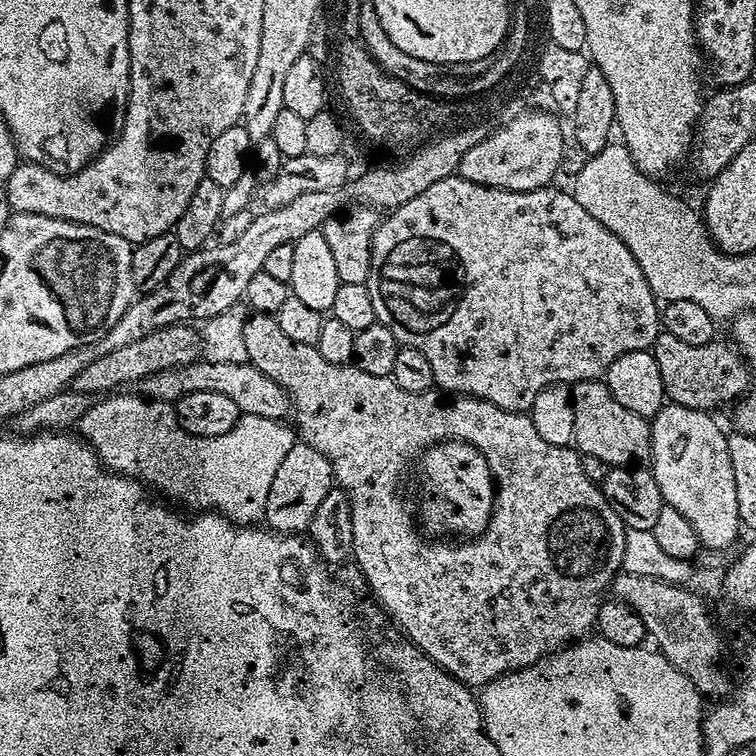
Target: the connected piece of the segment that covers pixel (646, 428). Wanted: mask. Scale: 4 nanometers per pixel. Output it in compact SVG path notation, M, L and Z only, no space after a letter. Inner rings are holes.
M603 379L580 380L571 385L574 408L574 444L583 455L602 458L609 466L632 466L644 462L652 455L652 429L643 416L626 410L610 394Z

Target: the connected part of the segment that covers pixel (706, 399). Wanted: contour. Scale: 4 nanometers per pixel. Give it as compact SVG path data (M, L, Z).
M662 330L650 351L661 371L664 395L671 403L709 411L716 406L735 403L751 387L752 372L746 360L737 349L722 343L722 340L712 341L706 346L689 346L675 338L674 334Z

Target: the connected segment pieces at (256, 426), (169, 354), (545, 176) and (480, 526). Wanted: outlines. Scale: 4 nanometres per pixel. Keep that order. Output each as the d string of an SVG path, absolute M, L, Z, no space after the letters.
M112 394L101 402L93 403L92 409L80 419L78 425L78 432L86 443L96 451L96 457L100 459L100 463L105 468L119 472L122 476L131 476L133 478L139 478L145 485L153 486L157 484L158 487L164 488L168 484L168 480L173 480L172 492L176 496L181 496L186 503L192 507L192 510L211 510L221 516L224 516L227 520L231 520L233 524L239 524L241 526L256 526L264 519L264 511L266 510L266 498L270 498L270 485L274 482L274 474L278 470L278 465L282 462L282 458L286 458L286 454L290 454L290 450L298 442L298 436L291 427L287 428L287 423L271 420L270 418L258 418L257 416L241 415L241 418L237 424L235 424L230 430L226 430L226 434L218 434L217 436L191 436L187 430L181 426L180 419L176 417L175 407L171 403L162 400L150 400L139 394L133 394L133 396L120 396L124 394Z
M187 323L171 324L165 328L154 330L154 334L146 334L146 338L138 338L138 342L130 342L130 346L122 346L119 350L110 350L110 354L102 354L102 358L96 358L74 378L71 391L87 392L97 394L112 394L123 384L135 385L137 382L145 380L150 374L158 374L158 370L170 370L171 368L181 368L187 364L201 359L202 345L200 343L200 333L195 327Z
M527 115L515 120L515 123L501 124L489 131L482 142L470 146L470 150L462 154L459 176L478 186L511 192L529 192L549 187L562 162L563 144L566 141L559 122L556 116Z
M445 440L442 444L433 444L431 448L424 449L422 455L419 457L418 465L420 464L420 516L418 512L418 520L422 525L424 523L423 531L431 534L436 538L471 538L479 536L488 524L492 521L492 508L496 505L496 486L492 478L492 471L486 462L486 458L480 453L477 448L469 444L463 444L460 440Z

